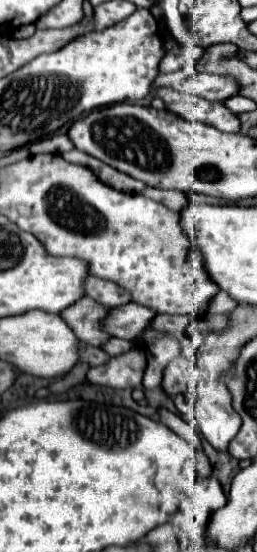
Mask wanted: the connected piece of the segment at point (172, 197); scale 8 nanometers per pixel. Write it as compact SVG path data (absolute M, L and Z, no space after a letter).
M145 188L141 194L145 194L147 198L153 198L161 204L165 204L167 208L175 210L175 212L181 212L185 206L187 206L187 196L177 192L177 190L159 190L159 188Z

